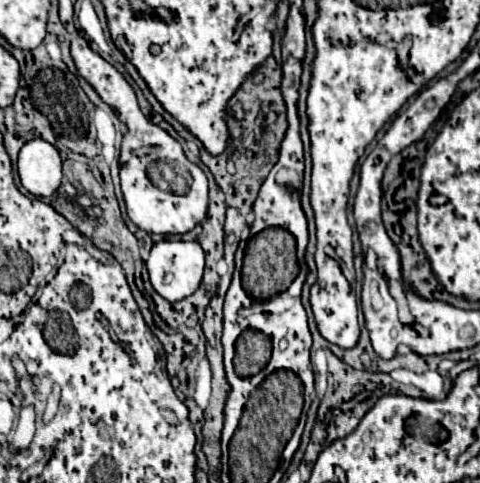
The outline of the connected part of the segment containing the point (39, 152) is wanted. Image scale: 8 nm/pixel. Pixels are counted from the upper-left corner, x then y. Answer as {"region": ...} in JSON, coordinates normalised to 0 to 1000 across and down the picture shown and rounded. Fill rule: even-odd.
{"region":[[[85,286],[48,298],[35,327],[44,381],[73,406],[106,406],[127,381],[127,327],[115,302]]]}

